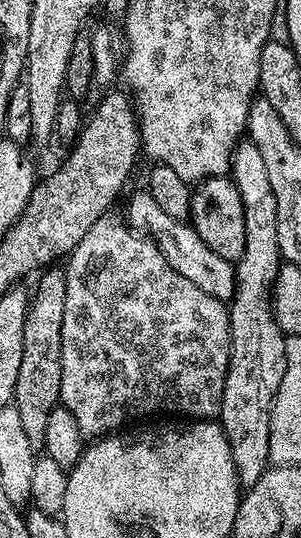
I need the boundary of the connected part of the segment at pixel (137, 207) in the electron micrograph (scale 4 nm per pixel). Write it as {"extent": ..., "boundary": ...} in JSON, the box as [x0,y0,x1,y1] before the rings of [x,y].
{"extent":[126,191,236,302],"boundary":[[[149,191],[134,194],[126,209],[127,224],[138,233],[153,237],[153,240],[163,252],[164,258],[172,269],[178,271],[183,278],[189,279],[196,287],[208,295],[214,295],[220,301],[231,302],[236,291],[235,264],[218,255],[212,248],[203,243],[195,228],[189,222],[178,221],[163,213],[156,205],[156,200]]]}

